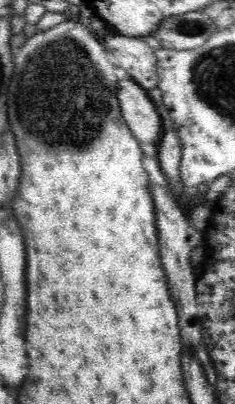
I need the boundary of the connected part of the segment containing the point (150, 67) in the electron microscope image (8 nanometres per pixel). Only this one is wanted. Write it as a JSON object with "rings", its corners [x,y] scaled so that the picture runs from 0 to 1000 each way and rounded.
{"rings":[[[455,84],[447,94],[455,144],[498,166],[540,176],[553,193],[621,225],[677,208],[668,141],[655,119],[579,92]]]}

